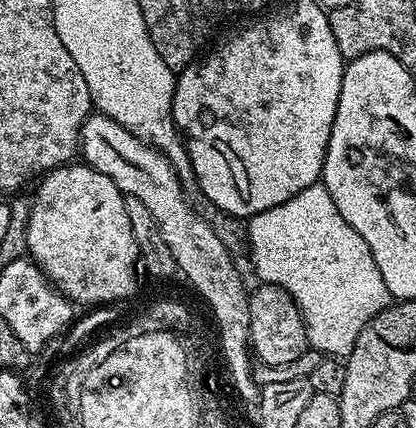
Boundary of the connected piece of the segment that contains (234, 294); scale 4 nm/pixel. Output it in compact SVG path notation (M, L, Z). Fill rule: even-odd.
M92 114L84 122L82 127L82 139L80 141L81 159L89 168L100 170L100 174L108 174L108 178L112 178L112 182L116 182L116 186L126 196L135 196L140 198L140 202L144 202L144 206L148 206L148 210L152 210L152 218L156 218L156 222L162 223L162 232L165 233L166 241L169 241L170 247L174 250L174 263L181 264L181 275L186 278L187 282L203 296L205 307L209 308L211 316L217 314L219 323L224 328L224 343L228 350L228 367L231 369L238 368L246 370L242 378L246 383L236 383L234 388L236 391L242 391L242 396L250 402L257 401L260 395L259 385L255 384L253 371L250 371L252 363L252 347L250 344L250 298L248 295L248 287L242 281L242 276L238 273L238 268L234 265L234 260L230 257L230 252L226 249L224 241L218 237L218 232L186 201L186 192L183 181L178 179L178 172L170 164L170 160L164 152L159 152L152 144L147 144L136 134L132 134L128 130L124 130L124 126L120 126L120 122L116 122L112 118L101 114Z

